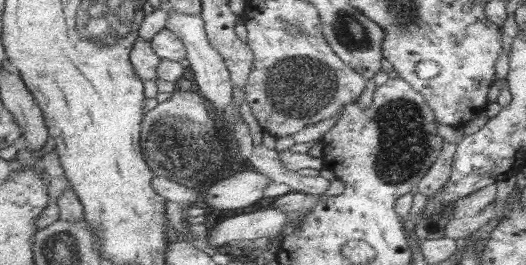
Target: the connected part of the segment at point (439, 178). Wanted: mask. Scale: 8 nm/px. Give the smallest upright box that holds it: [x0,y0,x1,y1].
[417,140,459,197]

